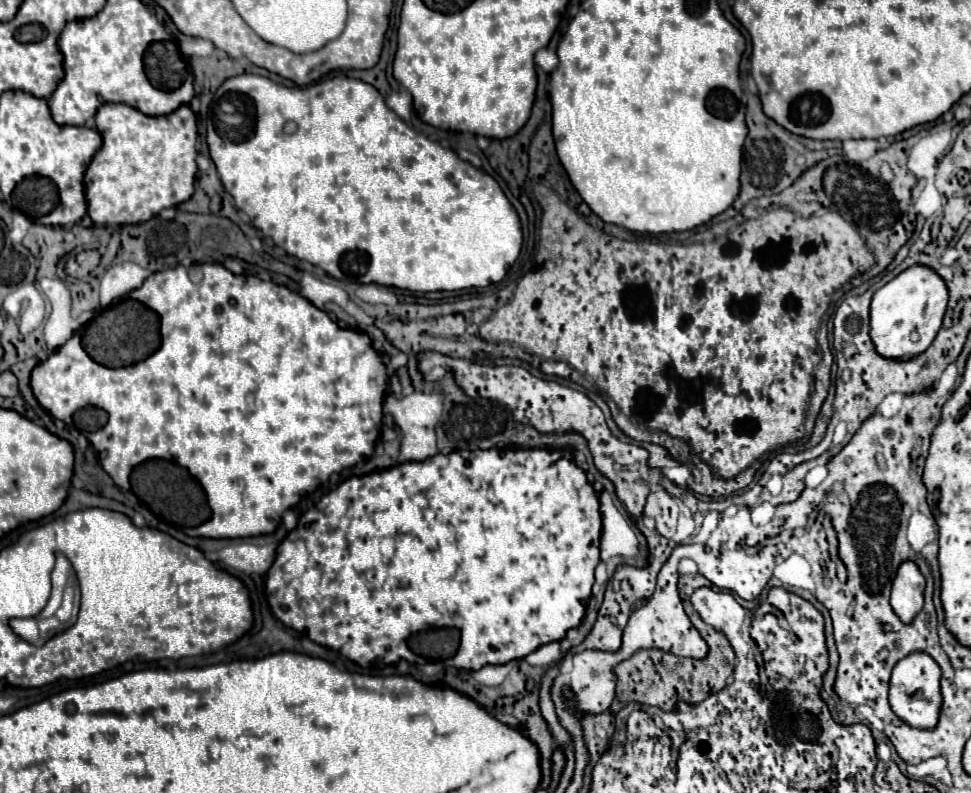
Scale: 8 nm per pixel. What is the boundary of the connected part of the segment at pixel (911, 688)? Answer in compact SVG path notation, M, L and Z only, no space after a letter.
M910 654L902 658L894 666L890 680L890 706L898 718L914 728L934 728L940 704L940 666L928 654Z

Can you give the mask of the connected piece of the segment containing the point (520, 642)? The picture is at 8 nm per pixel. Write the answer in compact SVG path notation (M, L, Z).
M534 448L534 450L458 450L458 452L452 452L452 454L436 454L434 458L426 458L424 462L406 462L406 464L398 464L394 468L388 468L388 470L382 470L382 472L376 472L376 474L368 474L368 476L352 476L348 478L346 482L342 482L334 492L326 494L324 500L320 500L314 508L310 508L308 512L304 512L298 520L298 526L296 530L292 530L282 542L280 546L276 548L276 558L274 558L274 564L270 566L268 574L266 574L266 596L270 600L270 610L272 614L286 626L290 626L292 630L300 632L300 634L306 634L312 642L320 644L320 646L326 646L326 648L332 648L332 650L338 650L342 656L350 658L352 662L360 664L360 666L378 666L378 668L384 668L388 664L396 664L401 660L405 660L414 665L421 665L425 663L425 659L415 654L406 646L406 638L410 634L416 634L420 630L424 630L426 626L434 626L434 628L456 628L460 632L460 646L458 646L458 652L452 660L448 660L448 666L454 666L454 668L462 668L462 670L480 670L482 666L486 664L508 664L512 660L522 660L526 658L530 652L534 652L536 648L540 648L542 644L550 644L550 642L558 642L566 636L566 632L570 628L576 628L586 612L586 606L588 606L588 600L590 600L590 594L592 594L592 584L594 584L594 568L596 564L600 562L598 554L598 546L600 546L600 526L602 526L602 518L600 518L600 510L598 510L598 494L594 492L594 488L588 484L586 480L586 474L582 468L578 468L572 460L572 452L570 450L540 450L540 448Z

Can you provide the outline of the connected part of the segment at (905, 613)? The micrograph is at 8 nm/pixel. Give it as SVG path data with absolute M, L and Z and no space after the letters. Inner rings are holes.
M904 560L898 566L890 594L892 610L902 622L910 622L922 610L924 588L926 588L926 578L920 572L918 564L912 560Z

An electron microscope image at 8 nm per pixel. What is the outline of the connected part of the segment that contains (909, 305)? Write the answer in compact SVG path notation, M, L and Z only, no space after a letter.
M910 266L886 286L876 290L870 306L870 336L878 354L886 358L912 358L924 352L936 338L948 306L948 288L930 266Z

